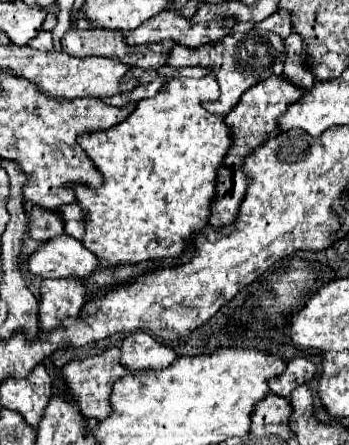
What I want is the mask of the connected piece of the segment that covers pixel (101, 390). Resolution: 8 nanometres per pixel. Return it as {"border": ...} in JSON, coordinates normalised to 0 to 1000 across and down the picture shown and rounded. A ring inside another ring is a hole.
{"border":[[[324,778],[324,782],[301,787],[295,796],[255,800],[238,809],[209,809],[181,822],[175,845],[181,845],[186,863],[198,863],[192,876],[209,881],[209,894],[221,899],[238,935],[284,939],[284,944],[301,944],[301,935],[312,935],[318,872],[324,872],[330,854],[341,854],[352,840],[364,840],[364,827],[341,813],[341,804],[347,804],[347,787],[335,778]]]}

